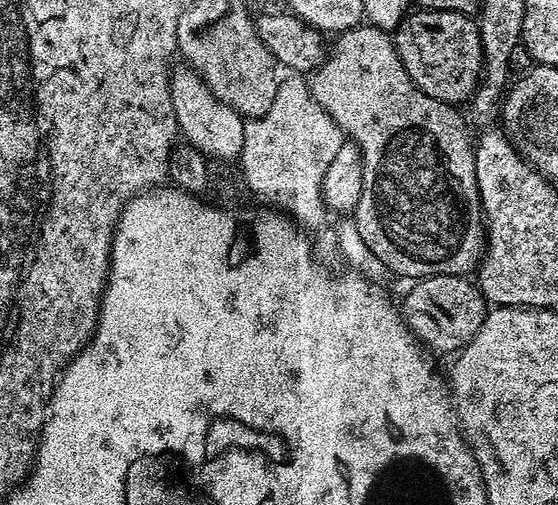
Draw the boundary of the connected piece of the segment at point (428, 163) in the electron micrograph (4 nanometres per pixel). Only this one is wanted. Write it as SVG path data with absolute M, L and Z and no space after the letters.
M361 25L351 27L348 31L339 32L336 48L331 48L330 54L325 58L321 67L317 67L310 75L310 90L312 95L322 105L322 109L333 119L340 130L351 142L357 143L362 153L362 197L358 201L354 212L354 222L358 233L362 233L362 241L366 241L366 246L370 248L370 253L382 261L382 265L389 272L396 275L405 275L409 281L417 281L425 276L436 274L454 274L467 276L475 272L480 266L481 259L484 258L486 246L486 228L484 226L484 210L480 207L480 194L478 193L478 181L476 180L476 149L474 139L468 136L470 132L469 124L465 116L460 115L455 106L451 103L443 103L416 87L415 81L406 73L402 65L400 55L396 52L396 45L393 36L389 32L378 29L371 25Z

